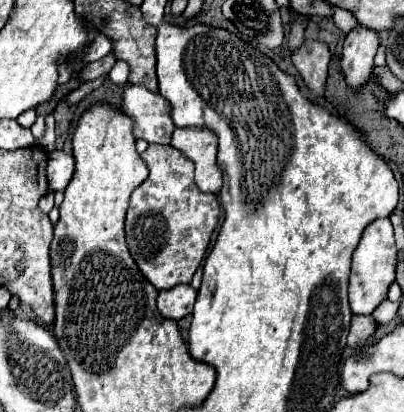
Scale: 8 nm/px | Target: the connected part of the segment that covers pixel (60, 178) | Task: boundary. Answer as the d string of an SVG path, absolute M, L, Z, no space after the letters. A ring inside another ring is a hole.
M49 151L49 167L47 167L47 179L49 179L49 189L57 191L57 189L65 189L67 183L71 181L73 169L75 169L75 161L73 155L65 153L65 151Z

